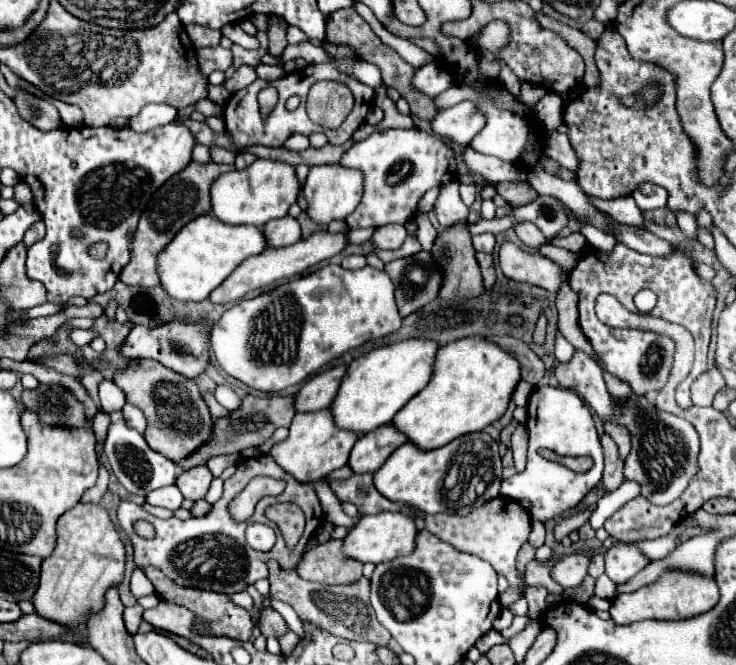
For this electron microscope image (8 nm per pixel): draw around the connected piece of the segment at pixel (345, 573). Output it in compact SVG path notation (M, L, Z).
M342 539L316 545L298 565L298 575L324 585L354 583L362 577L362 563L342 553Z

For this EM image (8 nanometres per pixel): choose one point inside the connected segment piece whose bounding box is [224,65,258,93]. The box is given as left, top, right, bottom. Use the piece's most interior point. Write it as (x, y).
(245, 75)

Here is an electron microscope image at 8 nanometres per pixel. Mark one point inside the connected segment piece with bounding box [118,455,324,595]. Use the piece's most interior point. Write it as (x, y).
(211, 553)

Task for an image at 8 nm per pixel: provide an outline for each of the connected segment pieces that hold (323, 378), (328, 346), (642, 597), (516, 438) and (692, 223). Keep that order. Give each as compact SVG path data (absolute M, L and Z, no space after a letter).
M338 365L338 367L326 369L322 373L314 375L310 381L306 381L302 385L300 393L296 395L296 409L300 413L306 413L306 411L318 411L318 409L330 407L338 393L340 381L346 375L346 369L348 369L346 365Z
M328 264L300 279L288 281L272 291L244 299L230 307L220 321L214 323L210 343L220 367L228 375L252 389L278 393L286 387L302 383L308 375L316 373L322 365L334 357L340 357L348 349L398 331L400 321L402 317L398 315L394 301L394 283L384 271L378 271L370 265L356 271L346 271L340 265Z
M668 569L654 583L644 585L634 593L614 597L610 605L610 615L618 625L628 625L644 619L688 619L712 609L718 603L718 597L718 585L714 577Z
M518 425L512 435L512 453L516 471L524 471L526 465L526 447L528 447L528 431L524 425Z
M676 211L676 219L678 219L678 225L680 229L684 231L686 237L696 237L696 217L688 211Z

